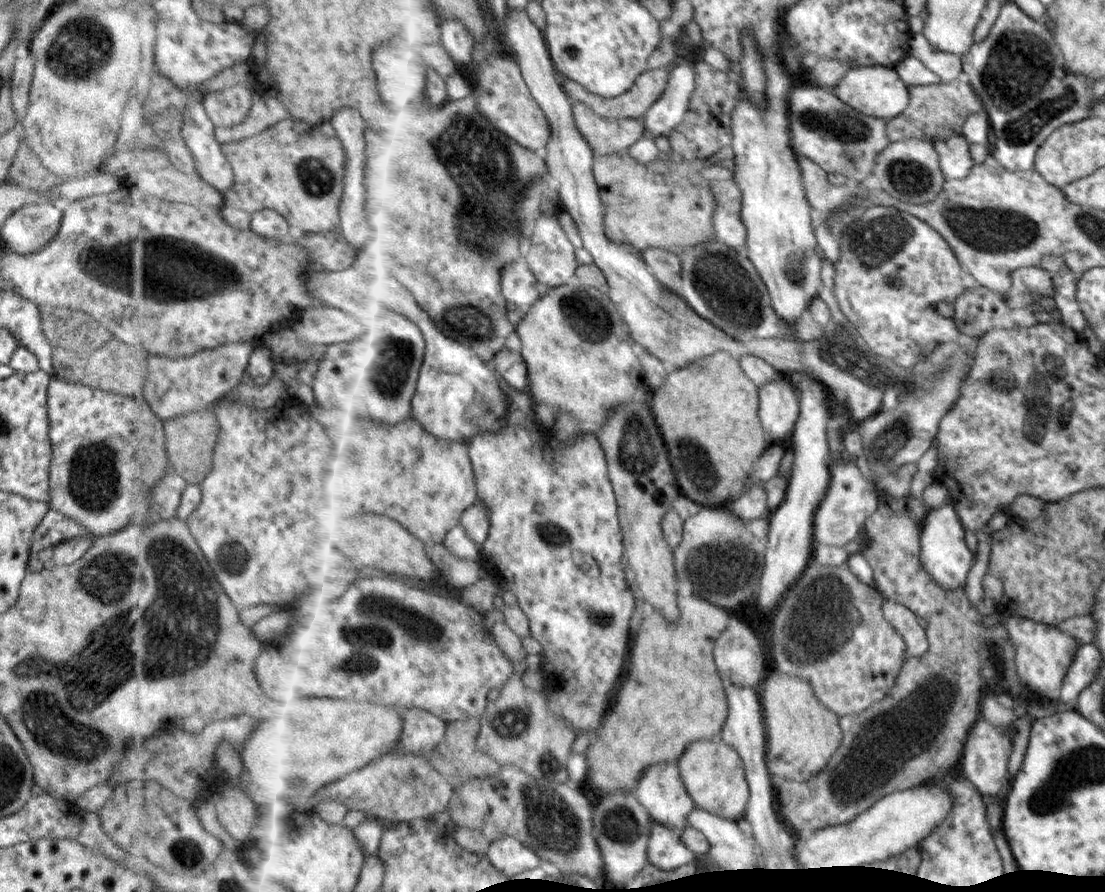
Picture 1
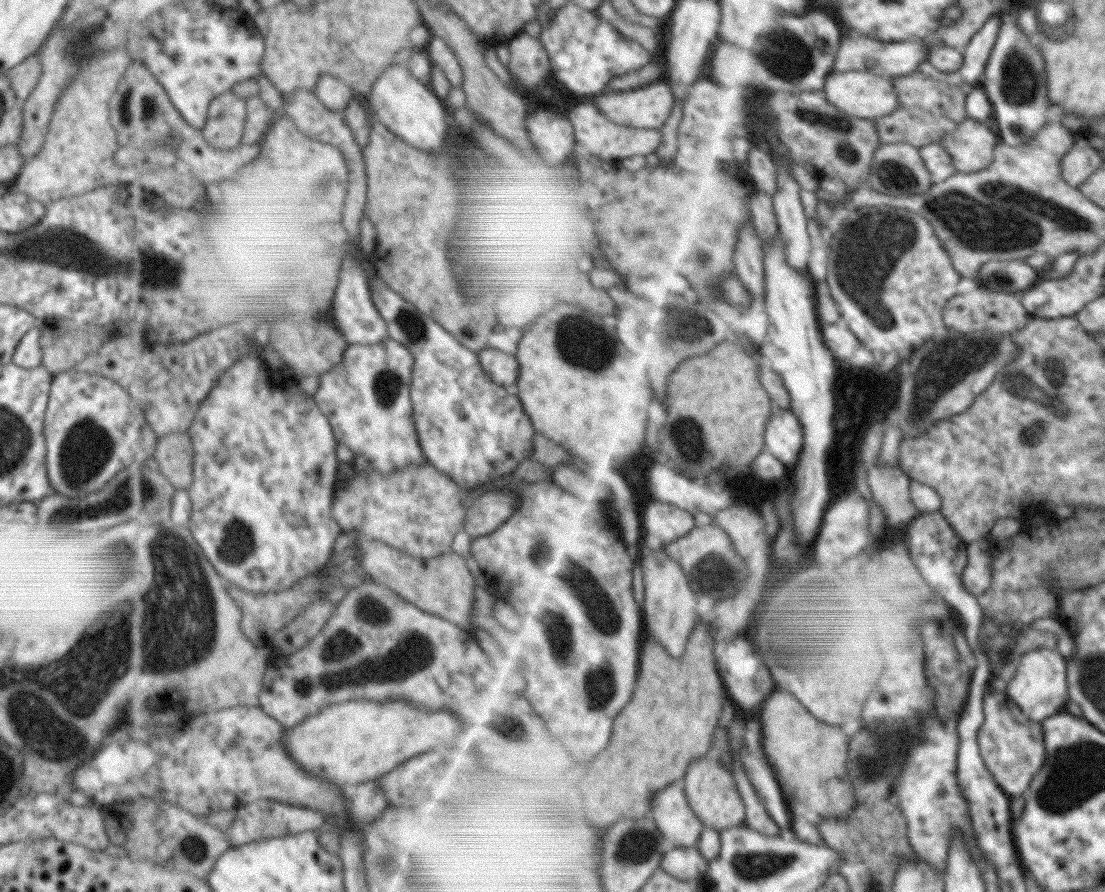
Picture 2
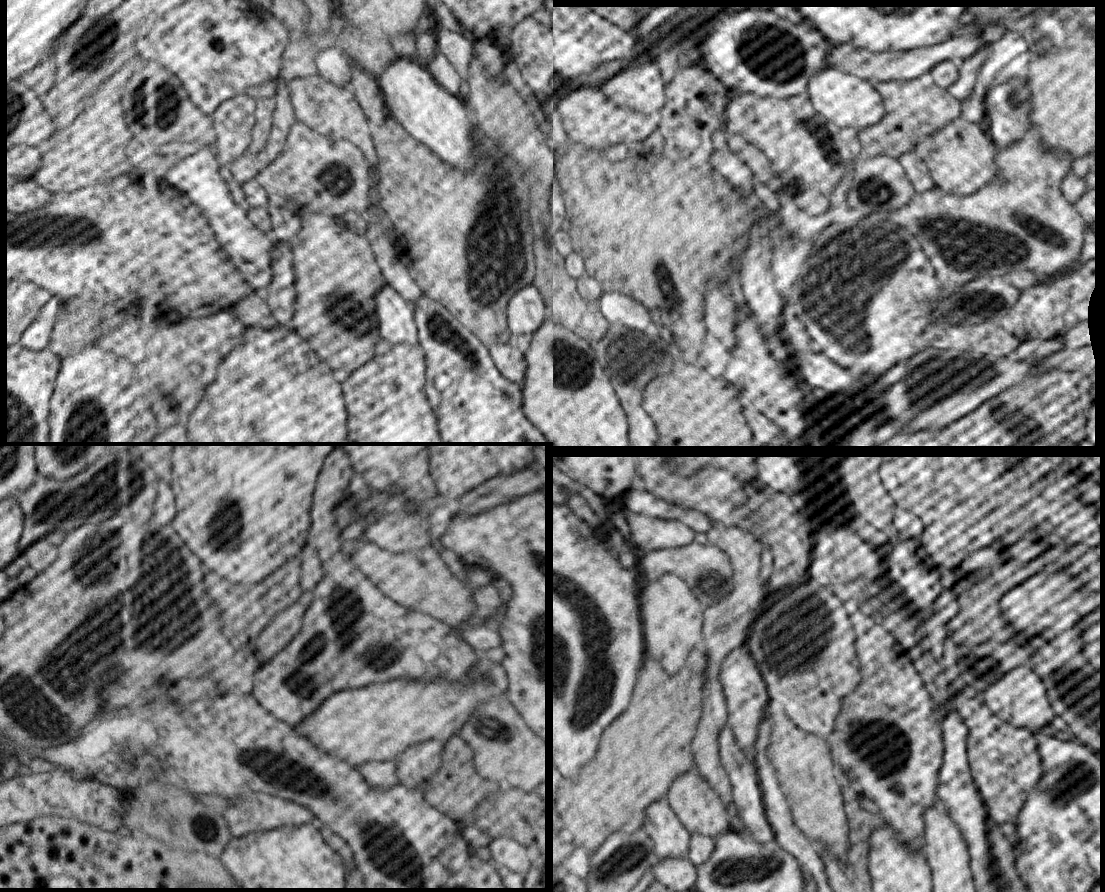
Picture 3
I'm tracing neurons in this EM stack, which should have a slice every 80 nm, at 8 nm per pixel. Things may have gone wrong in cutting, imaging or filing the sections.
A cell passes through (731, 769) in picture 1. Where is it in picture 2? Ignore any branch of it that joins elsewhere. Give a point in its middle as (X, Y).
(714, 794)

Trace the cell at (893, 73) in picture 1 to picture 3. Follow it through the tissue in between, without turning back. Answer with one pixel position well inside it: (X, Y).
(848, 101)

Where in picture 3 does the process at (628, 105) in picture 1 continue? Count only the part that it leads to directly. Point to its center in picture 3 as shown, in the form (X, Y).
(641, 88)

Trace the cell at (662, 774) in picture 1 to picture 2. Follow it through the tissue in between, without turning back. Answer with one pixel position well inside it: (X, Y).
(672, 813)

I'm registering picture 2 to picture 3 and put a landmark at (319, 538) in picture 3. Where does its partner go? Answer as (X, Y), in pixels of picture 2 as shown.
(341, 543)

